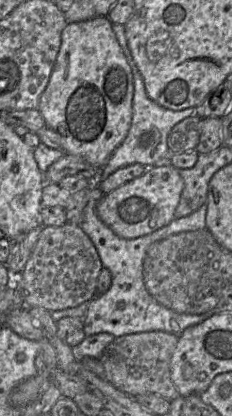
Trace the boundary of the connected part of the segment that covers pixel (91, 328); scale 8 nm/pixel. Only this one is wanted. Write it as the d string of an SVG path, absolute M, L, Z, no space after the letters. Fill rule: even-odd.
M92 183L88 189L88 203L84 209L83 221L80 226L95 245L103 267L111 272L112 284L106 292L96 293L90 300L87 313L82 318L85 335L91 336L104 332L110 333L116 338L131 333L158 330L173 333L179 337L186 328L199 324L211 317L213 315L211 312L183 314L163 306L147 291L143 276L143 261L150 245L174 234L206 228L207 202L195 212L181 218L175 218L166 226L148 235L125 239L116 235L98 217L96 206L103 195L97 185ZM120 302L125 304L123 309L118 307Z

